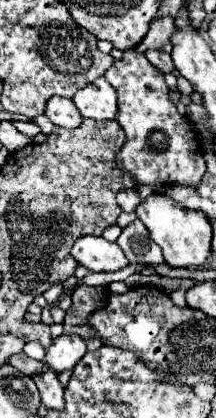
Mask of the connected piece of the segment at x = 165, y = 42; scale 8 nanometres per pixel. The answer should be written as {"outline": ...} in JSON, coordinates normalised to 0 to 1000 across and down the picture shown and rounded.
{"outline":[[[769,38],[769,43],[731,43],[694,57],[685,81],[667,86],[667,96],[639,105],[639,124],[676,124],[685,115],[722,115],[722,120],[759,120],[787,124],[796,120],[796,100],[787,86],[815,77],[815,57],[806,43]]]}

